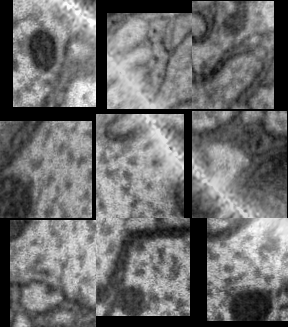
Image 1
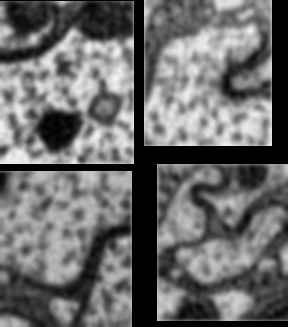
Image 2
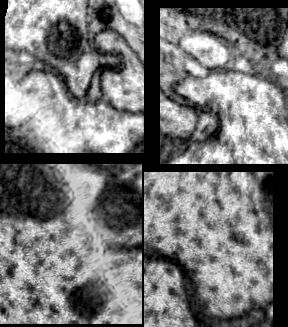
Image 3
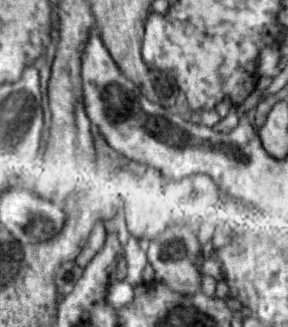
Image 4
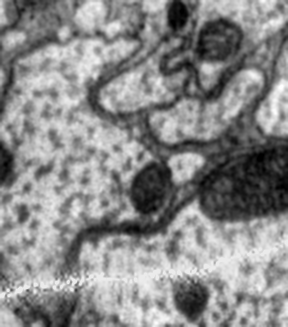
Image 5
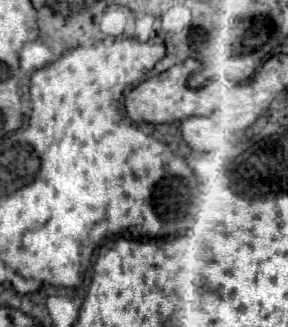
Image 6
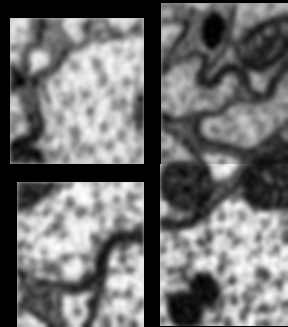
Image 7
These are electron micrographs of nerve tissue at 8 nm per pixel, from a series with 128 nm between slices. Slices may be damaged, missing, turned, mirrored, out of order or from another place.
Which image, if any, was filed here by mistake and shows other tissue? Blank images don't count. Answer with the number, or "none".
4

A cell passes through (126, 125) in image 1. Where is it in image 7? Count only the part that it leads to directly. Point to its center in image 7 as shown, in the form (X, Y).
(179, 94)

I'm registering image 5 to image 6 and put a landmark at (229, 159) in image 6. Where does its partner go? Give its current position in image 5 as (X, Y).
(197, 174)

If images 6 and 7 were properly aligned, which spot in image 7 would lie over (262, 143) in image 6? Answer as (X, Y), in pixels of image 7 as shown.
(275, 162)

